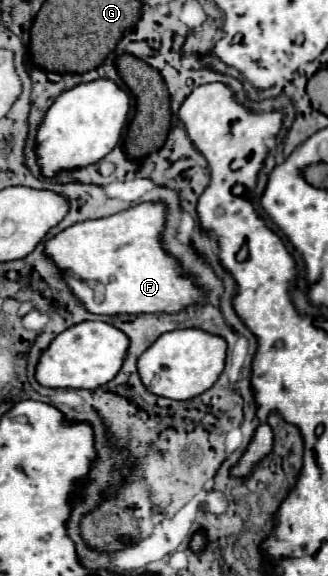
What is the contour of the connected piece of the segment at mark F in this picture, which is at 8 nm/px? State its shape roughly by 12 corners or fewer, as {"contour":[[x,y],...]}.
{"contour":[[163,203],[63,229],[43,255],[89,313],[203,303]]}

